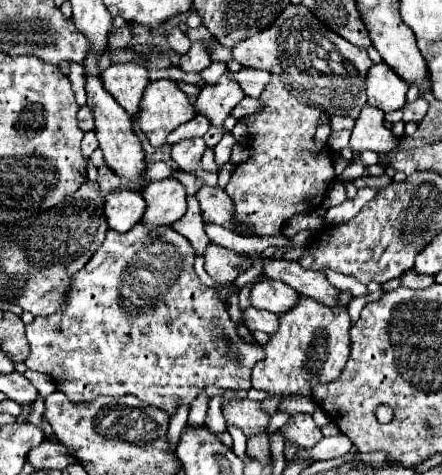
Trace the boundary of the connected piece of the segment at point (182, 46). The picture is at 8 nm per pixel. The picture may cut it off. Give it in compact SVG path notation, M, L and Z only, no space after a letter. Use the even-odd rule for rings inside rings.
M174 28L174 30L168 34L168 44L170 44L172 50L178 52L178 54L186 54L186 52L190 50L190 46L192 46L192 42L184 36L184 32L182 32L180 28Z

